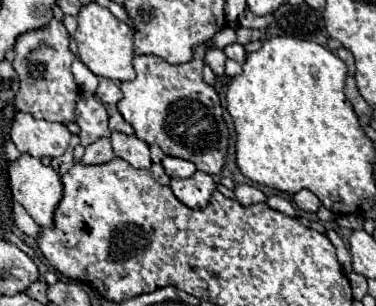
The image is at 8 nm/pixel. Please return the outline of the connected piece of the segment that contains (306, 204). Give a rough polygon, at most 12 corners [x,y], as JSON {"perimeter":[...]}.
{"perimeter":[[310,190],[292,196],[302,212],[316,212],[320,200]]}

